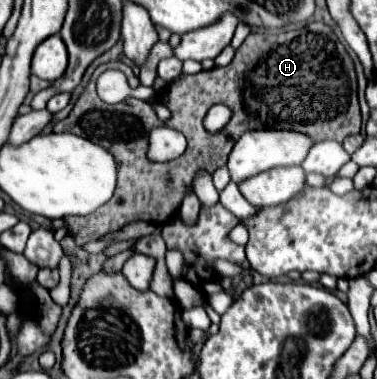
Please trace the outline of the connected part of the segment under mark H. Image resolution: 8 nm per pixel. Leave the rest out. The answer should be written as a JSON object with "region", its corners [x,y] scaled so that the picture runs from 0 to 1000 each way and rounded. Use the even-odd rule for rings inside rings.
{"region":[[[851,55],[814,61],[809,71],[788,77],[788,98],[745,98],[729,124],[714,124],[703,98],[708,87],[666,87],[602,177],[570,177],[523,198],[480,198],[454,219],[448,240],[427,251],[427,266],[443,272],[454,293],[459,340],[480,346],[496,367],[496,398],[443,430],[406,430],[390,420],[395,340],[427,330],[401,277],[358,256],[289,277],[268,266],[252,240],[252,214],[273,187],[305,177],[337,182],[337,172],[305,161],[252,182],[225,245],[210,256],[183,309],[146,330],[146,346],[199,351],[294,398],[305,425],[316,425],[316,462],[305,515],[273,546],[263,546],[263,557],[225,573],[167,573],[178,609],[204,646],[257,636],[284,609],[316,604],[342,583],[454,583],[464,573],[464,551],[485,530],[485,488],[507,493],[507,478],[528,446],[565,456],[570,446],[592,441],[645,346],[777,340],[830,361],[830,372],[883,367],[899,377],[915,361],[952,351],[958,293],[947,266],[947,203],[936,161],[883,77]],[[565,272],[597,272],[618,293],[613,319],[576,356],[549,351],[538,335],[538,309]]]}

